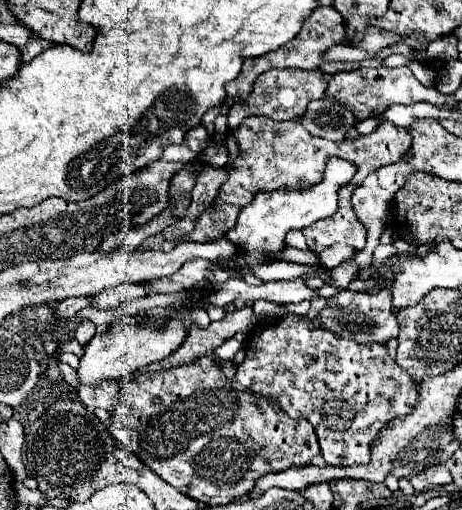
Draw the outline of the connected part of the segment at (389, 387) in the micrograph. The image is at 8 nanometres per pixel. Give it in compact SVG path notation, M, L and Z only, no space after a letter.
M286 314L276 322L262 324L250 336L244 360L236 368L236 380L252 392L278 400L288 416L310 420L322 448L322 458L330 466L370 462L370 444L374 444L378 432L386 428L390 420L408 416L414 410L420 392L420 384L414 384L410 374L394 364L386 344L358 344L356 340L338 336L328 328L314 328L308 316L298 314Z

